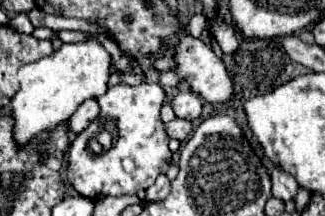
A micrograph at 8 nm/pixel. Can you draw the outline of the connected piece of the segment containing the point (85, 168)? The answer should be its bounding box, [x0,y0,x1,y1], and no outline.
[67,82,171,200]

